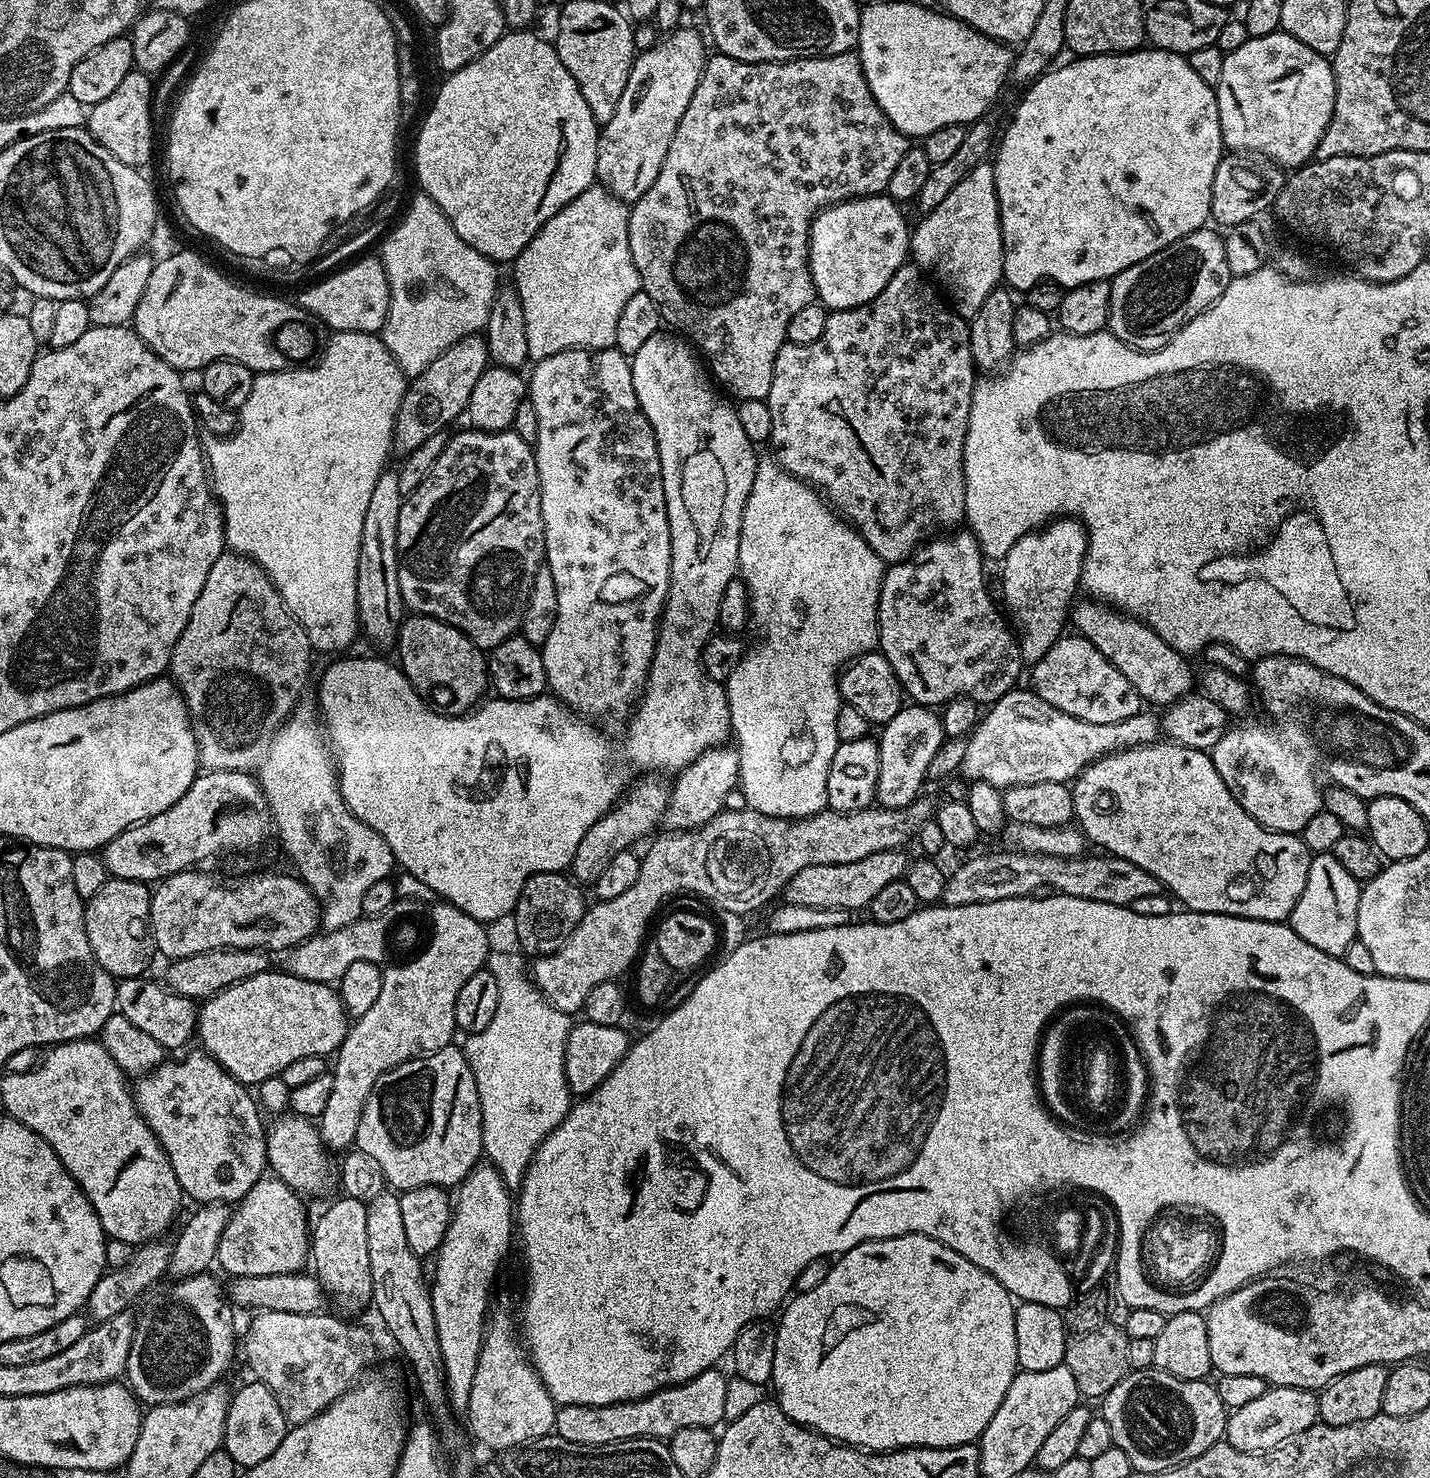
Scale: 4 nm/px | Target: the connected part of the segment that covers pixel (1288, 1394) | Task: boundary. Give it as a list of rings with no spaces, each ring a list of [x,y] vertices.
[[[1270,1386],[1262,1398],[1249,1402],[1246,1406],[1231,1409],[1224,1440],[1234,1450],[1243,1452],[1269,1452],[1294,1434],[1302,1434],[1312,1424],[1317,1423],[1320,1415],[1318,1396],[1306,1388],[1277,1388]]]

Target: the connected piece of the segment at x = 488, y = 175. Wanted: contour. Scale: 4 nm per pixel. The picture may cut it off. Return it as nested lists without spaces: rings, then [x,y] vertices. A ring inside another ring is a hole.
[[[508,30],[505,31],[502,38],[498,38],[498,42],[494,42],[494,46],[490,46],[490,50],[483,52],[478,58],[474,58],[474,62],[470,62],[466,66],[462,66],[462,70],[457,72],[449,72],[443,77],[444,85],[436,92],[436,97],[432,100],[432,105],[423,113],[424,121],[420,124],[420,133],[416,136],[416,176],[420,179],[419,191],[425,196],[429,196],[438,207],[442,210],[442,214],[446,214],[446,218],[452,223],[452,228],[458,230],[458,238],[462,238],[462,242],[466,242],[470,246],[474,246],[474,250],[478,250],[478,254],[482,254],[487,260],[493,262],[501,262],[500,260],[515,261],[518,254],[522,254],[522,250],[534,238],[534,234],[538,234],[538,230],[542,230],[542,226],[550,218],[554,218],[554,214],[558,214],[558,210],[562,210],[574,198],[578,198],[578,194],[582,194],[586,189],[593,187],[597,183],[596,163],[598,162],[598,146],[596,143],[600,140],[601,129],[598,127],[594,114],[590,114],[590,106],[586,106],[586,98],[582,98],[582,90],[578,90],[578,82],[574,82],[574,78],[570,74],[570,70],[566,70],[566,66],[562,66],[562,58],[558,58],[555,47],[551,43],[548,44],[540,36],[535,36],[532,30]]]

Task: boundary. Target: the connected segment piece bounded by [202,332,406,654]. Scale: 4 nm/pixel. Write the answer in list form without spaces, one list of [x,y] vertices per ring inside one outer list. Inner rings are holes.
[[[332,332],[329,337],[328,345],[325,346],[317,364],[284,366],[275,372],[253,375],[252,389],[244,405],[238,409],[235,428],[227,436],[209,435],[203,441],[202,447],[212,494],[224,514],[225,545],[240,556],[247,556],[272,579],[273,586],[284,599],[289,614],[299,622],[302,630],[306,630],[308,643],[317,653],[340,654],[343,653],[340,652],[343,648],[351,646],[352,639],[361,631],[356,595],[358,594],[358,554],[362,546],[362,521],[366,518],[366,506],[370,503],[374,482],[378,482],[380,473],[385,471],[387,464],[384,463],[388,460],[388,452],[393,451],[392,431],[406,391],[406,377],[379,335],[371,332]]]

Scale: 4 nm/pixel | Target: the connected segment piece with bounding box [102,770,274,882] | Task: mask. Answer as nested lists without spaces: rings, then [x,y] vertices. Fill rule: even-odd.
[[[201,771],[196,781],[170,806],[170,810],[162,810],[154,818],[133,828],[127,828],[122,834],[115,836],[109,844],[105,844],[102,855],[106,862],[109,877],[118,880],[142,880],[145,882],[159,882],[175,872],[187,872],[195,869],[203,860],[211,856],[220,856],[223,852],[248,852],[256,848],[268,832],[273,831],[272,815],[268,809],[266,798],[260,789],[260,783],[255,775],[248,772],[210,772]]]

